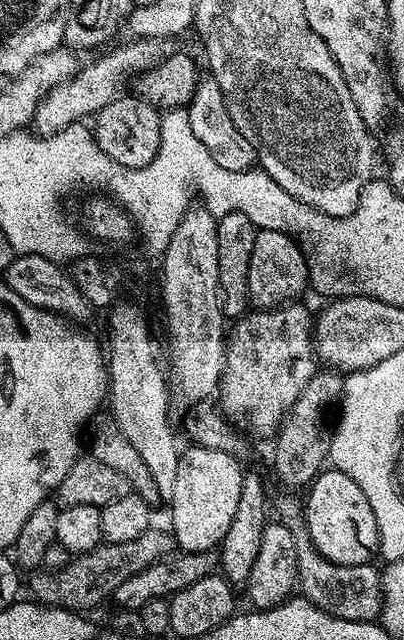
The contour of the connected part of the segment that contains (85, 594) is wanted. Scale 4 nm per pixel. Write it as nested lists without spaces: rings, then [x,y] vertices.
[[[150,527],[139,539],[131,539],[131,543],[102,543],[91,551],[74,556],[58,573],[37,571],[32,574],[29,589],[34,598],[46,607],[72,609],[74,611],[89,611],[100,601],[108,602],[115,590],[131,575],[151,567],[151,563],[161,561],[174,552],[175,542],[172,532],[165,533],[157,527]]]

